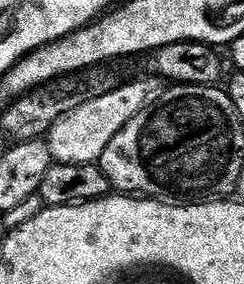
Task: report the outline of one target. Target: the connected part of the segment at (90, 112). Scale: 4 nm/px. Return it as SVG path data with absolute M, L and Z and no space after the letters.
M145 75L139 81L130 81L127 85L119 84L112 91L100 95L91 101L85 101L70 113L65 113L53 125L48 134L50 156L59 165L92 165L102 156L104 147L116 139L118 132L126 126L140 111L153 105L164 92L161 77Z

